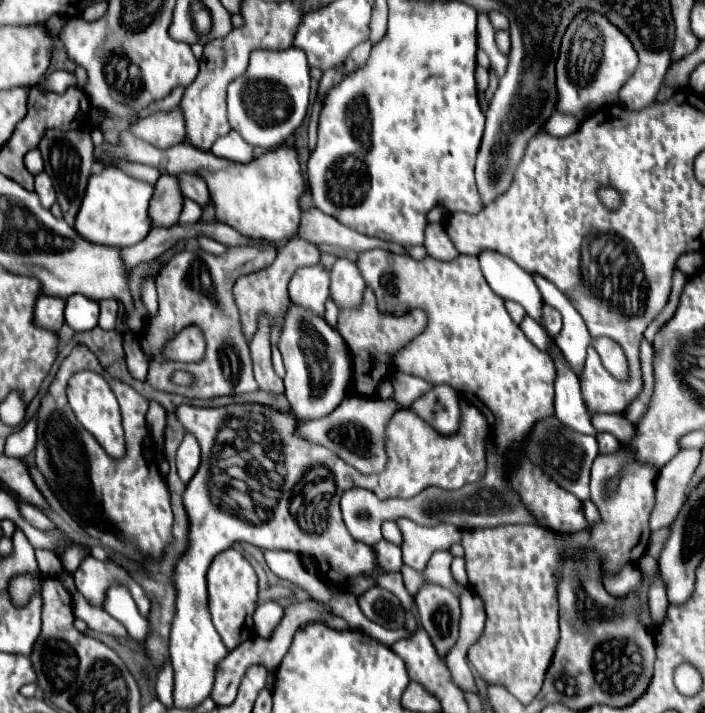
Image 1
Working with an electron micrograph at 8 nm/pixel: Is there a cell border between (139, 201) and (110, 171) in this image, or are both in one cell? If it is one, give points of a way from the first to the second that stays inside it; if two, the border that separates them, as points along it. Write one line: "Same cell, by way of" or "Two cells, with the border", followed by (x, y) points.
Same cell, by way of (132, 200)

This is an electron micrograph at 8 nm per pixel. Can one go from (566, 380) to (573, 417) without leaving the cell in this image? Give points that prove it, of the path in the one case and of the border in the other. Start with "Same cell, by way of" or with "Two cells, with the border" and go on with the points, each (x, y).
Same cell, by way of (573, 406)

